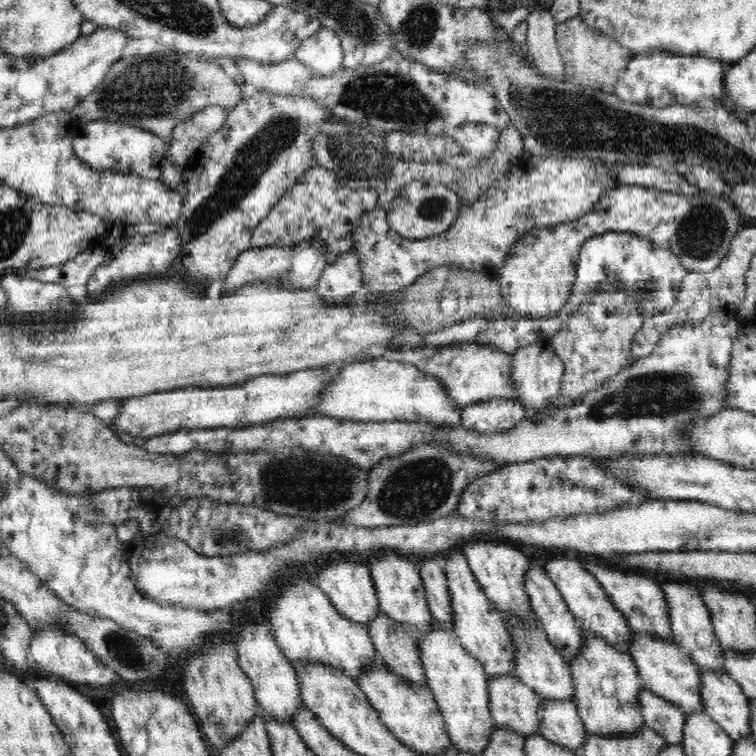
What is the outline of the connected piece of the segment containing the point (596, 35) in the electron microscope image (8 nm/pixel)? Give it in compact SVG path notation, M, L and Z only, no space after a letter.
M580 16L558 24L555 37L565 64L566 80L586 87L590 86L605 93L615 92L616 81L626 70L632 57L628 48L618 43L614 37L589 28Z

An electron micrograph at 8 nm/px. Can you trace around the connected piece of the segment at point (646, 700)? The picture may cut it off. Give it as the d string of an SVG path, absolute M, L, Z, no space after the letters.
M647 689L640 692L639 704L646 727L662 736L667 744L683 742L686 715L678 706Z

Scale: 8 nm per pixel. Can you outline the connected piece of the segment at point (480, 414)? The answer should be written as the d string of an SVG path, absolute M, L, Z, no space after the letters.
M490 398L465 406L460 422L478 434L498 434L520 424L527 411L518 400Z

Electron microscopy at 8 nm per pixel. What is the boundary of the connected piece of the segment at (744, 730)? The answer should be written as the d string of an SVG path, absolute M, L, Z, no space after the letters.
M700 668L704 712L734 741L752 737L749 699L740 684L722 670Z

